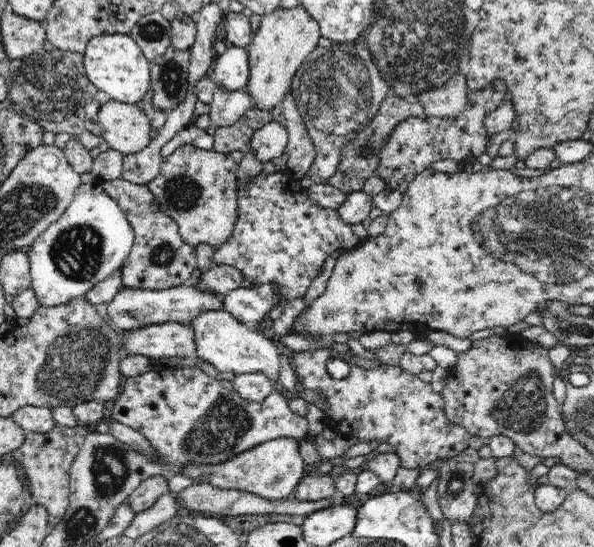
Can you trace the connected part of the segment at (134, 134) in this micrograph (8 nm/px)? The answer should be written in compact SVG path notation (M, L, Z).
M111 99L99 109L97 124L108 148L124 155L137 154L152 141L151 121L135 104Z

